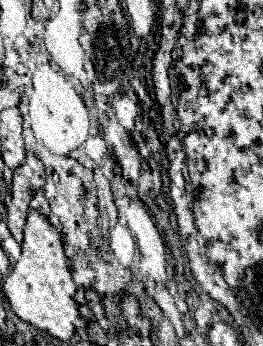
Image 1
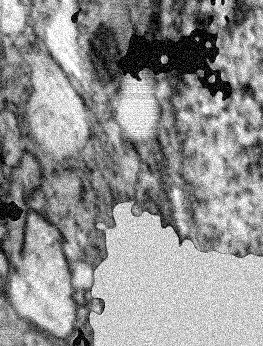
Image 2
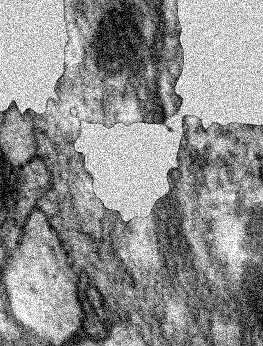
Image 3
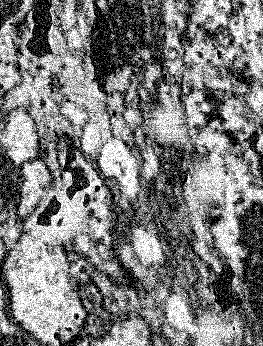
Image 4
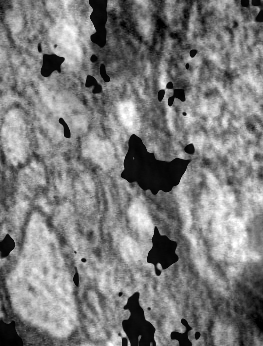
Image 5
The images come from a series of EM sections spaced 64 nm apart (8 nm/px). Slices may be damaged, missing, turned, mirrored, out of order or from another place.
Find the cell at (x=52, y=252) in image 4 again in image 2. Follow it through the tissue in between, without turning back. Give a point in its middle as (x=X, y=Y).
(x=42, y=290)

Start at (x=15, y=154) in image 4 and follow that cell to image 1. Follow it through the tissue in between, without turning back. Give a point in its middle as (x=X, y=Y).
(x=10, y=132)

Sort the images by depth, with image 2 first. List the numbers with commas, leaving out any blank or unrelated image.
2, 1, 5, 3, 4

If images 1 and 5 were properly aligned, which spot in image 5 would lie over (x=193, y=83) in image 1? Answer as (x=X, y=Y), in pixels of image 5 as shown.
(x=193, y=83)

